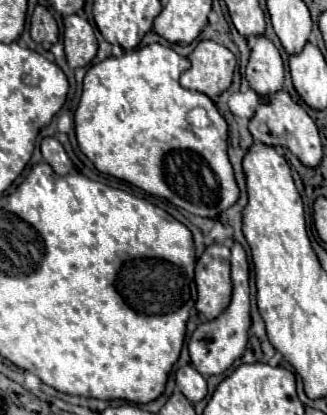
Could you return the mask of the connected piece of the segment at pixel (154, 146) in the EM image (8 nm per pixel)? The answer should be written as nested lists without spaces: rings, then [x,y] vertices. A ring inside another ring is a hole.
[[[159,43],[139,47],[123,57],[107,57],[105,61],[91,65],[83,81],[81,103],[75,111],[75,131],[81,151],[101,173],[163,197],[193,215],[217,219],[223,209],[229,209],[239,199],[231,161],[227,161],[227,121],[207,95],[179,85],[179,75],[189,67],[191,63],[187,57],[181,57],[171,47]],[[195,107],[203,107],[207,111],[211,119],[209,127],[201,129],[189,125],[187,113]]]

